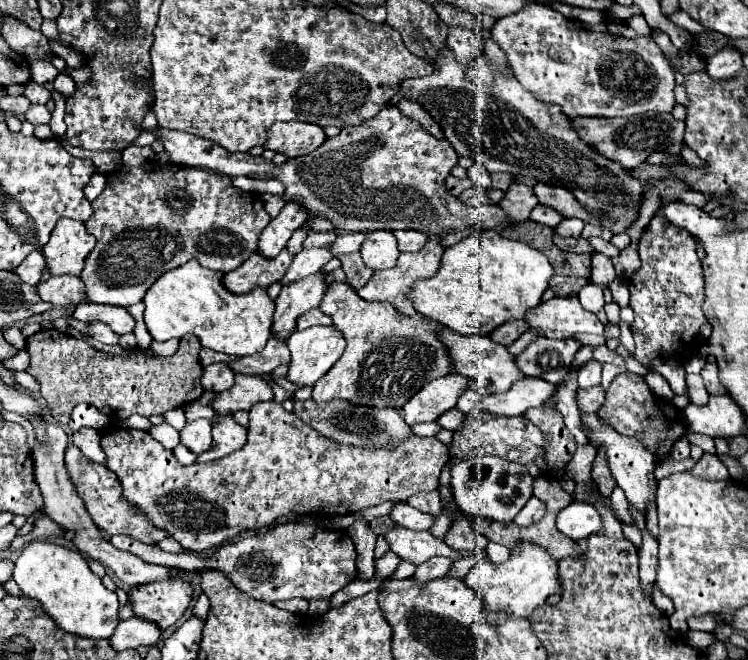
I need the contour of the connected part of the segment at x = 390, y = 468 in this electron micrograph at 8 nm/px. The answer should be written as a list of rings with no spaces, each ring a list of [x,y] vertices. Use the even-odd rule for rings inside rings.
[[[258,402],[252,406],[246,446],[220,462],[182,466],[170,450],[156,442],[148,432],[140,430],[120,428],[102,432],[100,446],[106,454],[106,468],[114,474],[128,474],[118,476],[122,498],[140,510],[156,528],[166,530],[184,550],[192,552],[216,548],[244,530],[260,530],[290,512],[342,516],[382,502],[406,502],[414,494],[436,490],[440,470],[450,460],[448,448],[440,440],[420,438],[416,434],[382,448],[338,444],[320,436],[312,426],[302,422],[296,414],[286,412],[276,402]]]

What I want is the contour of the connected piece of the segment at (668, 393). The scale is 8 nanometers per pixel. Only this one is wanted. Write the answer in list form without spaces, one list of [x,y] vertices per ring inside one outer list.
[[[650,372],[648,376],[644,376],[645,382],[648,382],[648,386],[652,392],[656,392],[656,394],[660,394],[662,398],[674,398],[674,392],[670,390],[670,386],[668,386],[668,382],[660,376],[660,374],[656,374],[656,372]]]

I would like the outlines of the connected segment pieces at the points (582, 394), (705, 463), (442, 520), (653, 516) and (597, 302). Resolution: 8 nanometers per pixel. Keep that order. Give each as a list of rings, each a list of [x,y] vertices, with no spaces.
[[[592,386],[592,388],[578,388],[576,392],[576,400],[578,400],[578,410],[584,414],[596,412],[602,402],[604,402],[604,390],[600,386]]]
[[[704,454],[694,464],[694,468],[690,470],[690,474],[696,476],[696,478],[708,478],[708,480],[726,480],[728,478],[726,466],[714,454]]]
[[[440,514],[436,520],[434,520],[434,526],[432,526],[432,532],[436,534],[436,538],[442,538],[450,526],[450,518],[448,514]]]
[[[653,500],[646,512],[646,527],[652,533],[652,535],[658,539],[659,529],[658,529],[658,516],[657,516],[657,505],[656,501]]]
[[[588,282],[588,284],[578,292],[578,298],[580,298],[582,306],[584,306],[586,310],[594,312],[594,314],[596,314],[598,310],[602,310],[602,308],[604,308],[602,288],[600,288],[600,286],[596,286],[596,284],[592,284],[592,282]]]

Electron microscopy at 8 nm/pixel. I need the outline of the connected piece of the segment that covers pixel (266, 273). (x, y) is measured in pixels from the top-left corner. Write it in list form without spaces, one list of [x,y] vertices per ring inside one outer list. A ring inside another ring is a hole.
[[[286,248],[272,260],[266,260],[260,254],[252,254],[244,266],[238,266],[236,270],[224,274],[224,286],[232,294],[246,294],[256,286],[268,288],[284,276],[284,270],[288,270],[290,262],[292,254]]]

